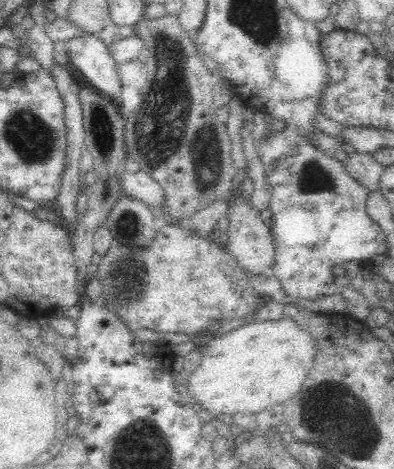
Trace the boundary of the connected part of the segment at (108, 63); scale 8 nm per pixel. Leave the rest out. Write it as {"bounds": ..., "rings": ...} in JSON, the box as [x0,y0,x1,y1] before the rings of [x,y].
{"bounds":[66,32,121,106],"rings":[[[85,32],[66,43],[70,67],[80,71],[84,81],[121,106],[121,79],[108,46],[96,34]]]}

